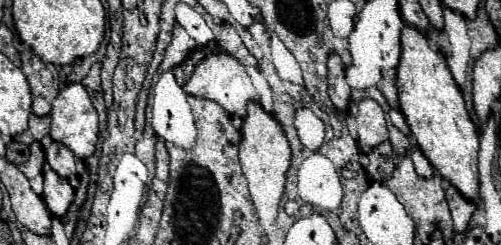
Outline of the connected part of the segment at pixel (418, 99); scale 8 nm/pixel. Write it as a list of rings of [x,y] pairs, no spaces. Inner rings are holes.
[[[405,25],[401,31],[401,61],[397,67],[397,89],[399,107],[415,135],[417,147],[425,153],[431,165],[455,185],[467,199],[477,201],[479,173],[477,173],[477,153],[479,135],[475,123],[471,121],[463,95],[453,81],[441,55],[431,49],[427,37],[413,25]]]

